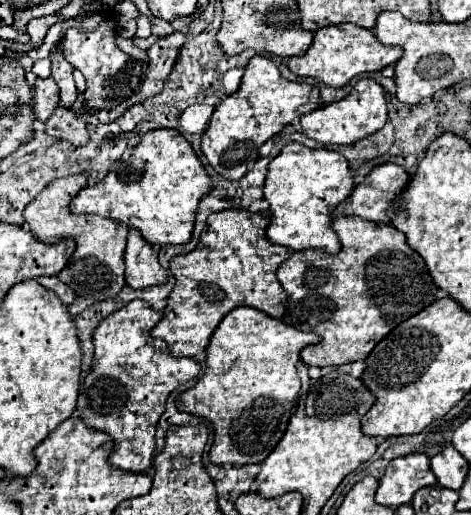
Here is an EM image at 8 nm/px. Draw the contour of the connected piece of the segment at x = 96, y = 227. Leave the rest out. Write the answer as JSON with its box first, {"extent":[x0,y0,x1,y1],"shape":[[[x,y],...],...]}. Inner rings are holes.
{"extent":[24,174,128,300],"shape":[[[88,174],[66,176],[50,182],[26,208],[24,208],[24,222],[28,230],[46,244],[56,244],[66,238],[76,242],[76,250],[68,260],[66,268],[58,274],[58,278],[68,284],[76,296],[90,298],[90,300],[108,300],[116,298],[116,294],[124,288],[124,248],[128,228],[114,220],[102,216],[74,216],[68,210],[68,204],[74,194],[78,194],[86,186]]]}

